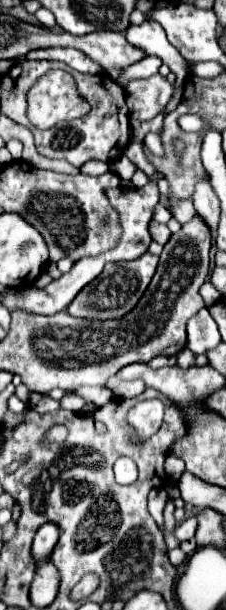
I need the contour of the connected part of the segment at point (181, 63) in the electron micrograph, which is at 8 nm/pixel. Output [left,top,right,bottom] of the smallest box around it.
[125,21,187,115]

